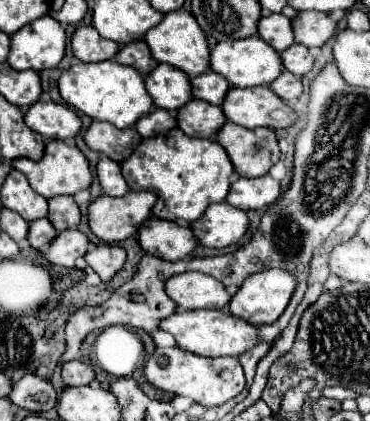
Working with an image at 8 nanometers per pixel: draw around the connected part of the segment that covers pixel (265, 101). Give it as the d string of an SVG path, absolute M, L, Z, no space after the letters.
M265 85L251 89L231 87L221 109L229 121L247 129L283 129L297 121L297 115L289 103L279 99L279 95Z

